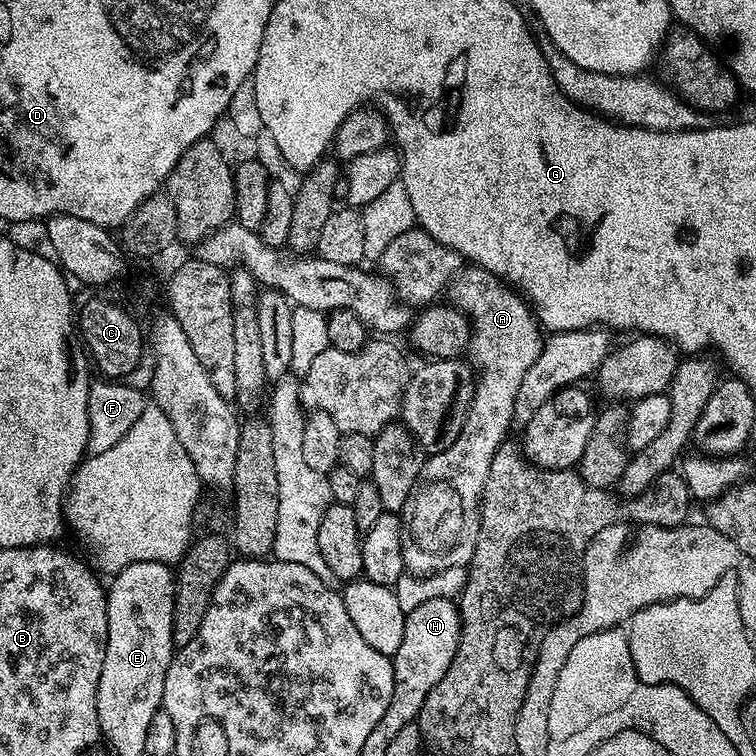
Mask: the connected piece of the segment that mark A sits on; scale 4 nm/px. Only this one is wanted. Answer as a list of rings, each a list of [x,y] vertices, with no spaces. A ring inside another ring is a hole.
[[[475,266],[461,267],[460,273],[452,279],[446,296],[449,296],[447,299],[451,307],[457,308],[472,325],[466,356],[478,375],[466,422],[458,438],[449,448],[432,452],[429,460],[427,457],[421,463],[414,490],[410,490],[410,498],[406,498],[404,511],[399,513],[404,567],[413,576],[429,576],[438,570],[446,570],[459,564],[467,566],[474,558],[474,546],[478,546],[480,529],[480,495],[484,489],[486,474],[490,474],[490,462],[494,454],[500,449],[500,445],[505,443],[507,436],[504,435],[507,434],[508,427],[513,427],[518,386],[522,386],[526,370],[530,370],[530,366],[534,366],[534,362],[542,354],[545,342],[540,322],[536,319],[529,301],[519,291],[513,290],[503,280],[490,274],[490,270]]]

